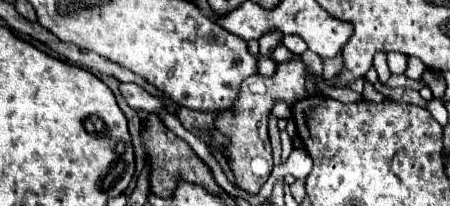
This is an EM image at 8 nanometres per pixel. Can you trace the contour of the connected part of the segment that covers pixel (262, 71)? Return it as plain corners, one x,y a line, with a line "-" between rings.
258,56
258,74
263,77
270,77
276,70
274,61
264,56

